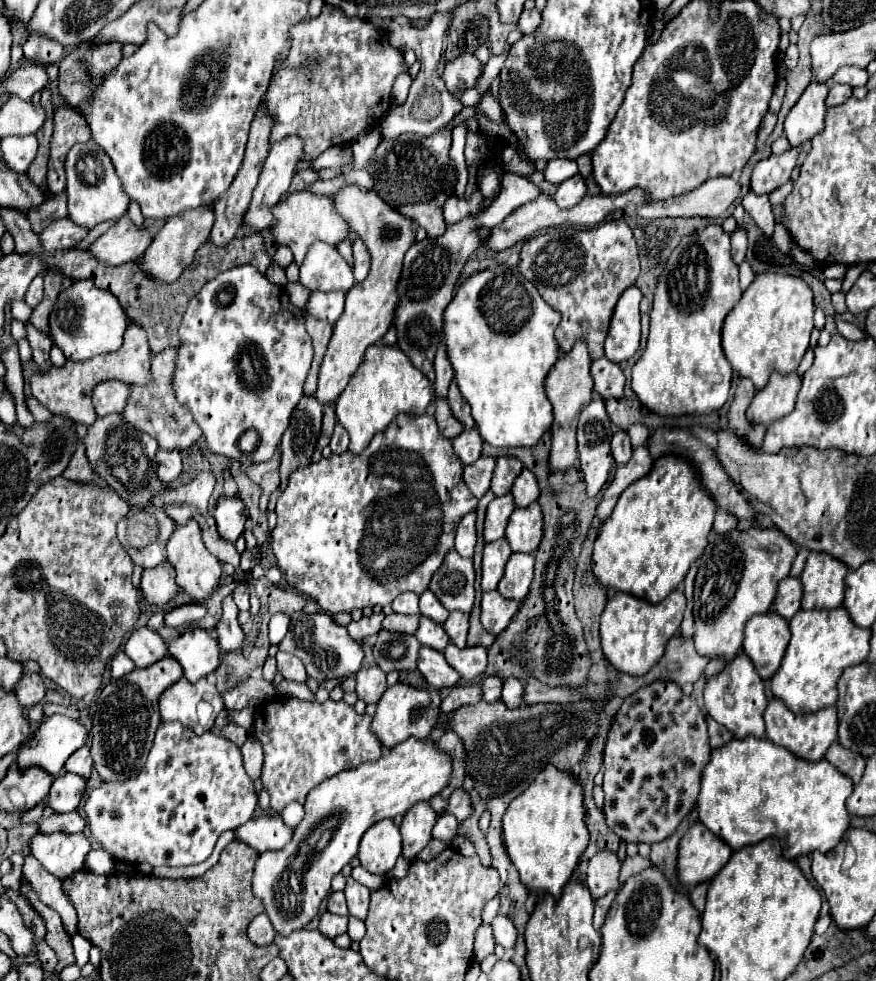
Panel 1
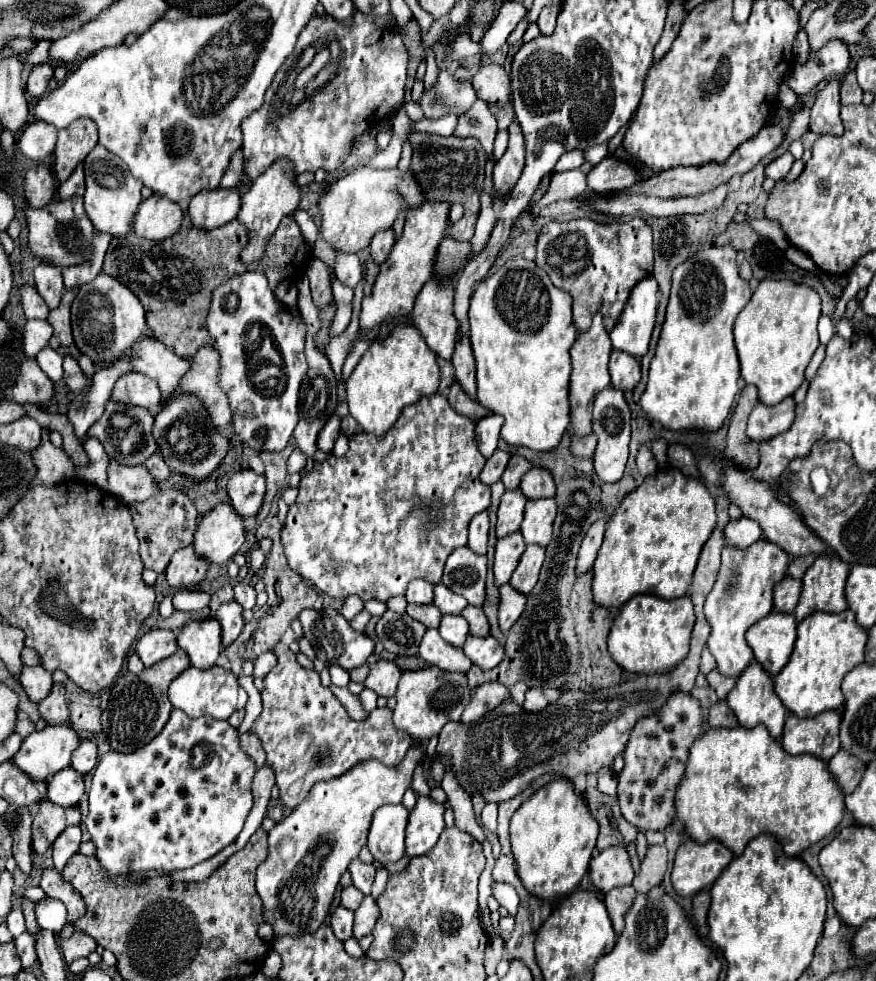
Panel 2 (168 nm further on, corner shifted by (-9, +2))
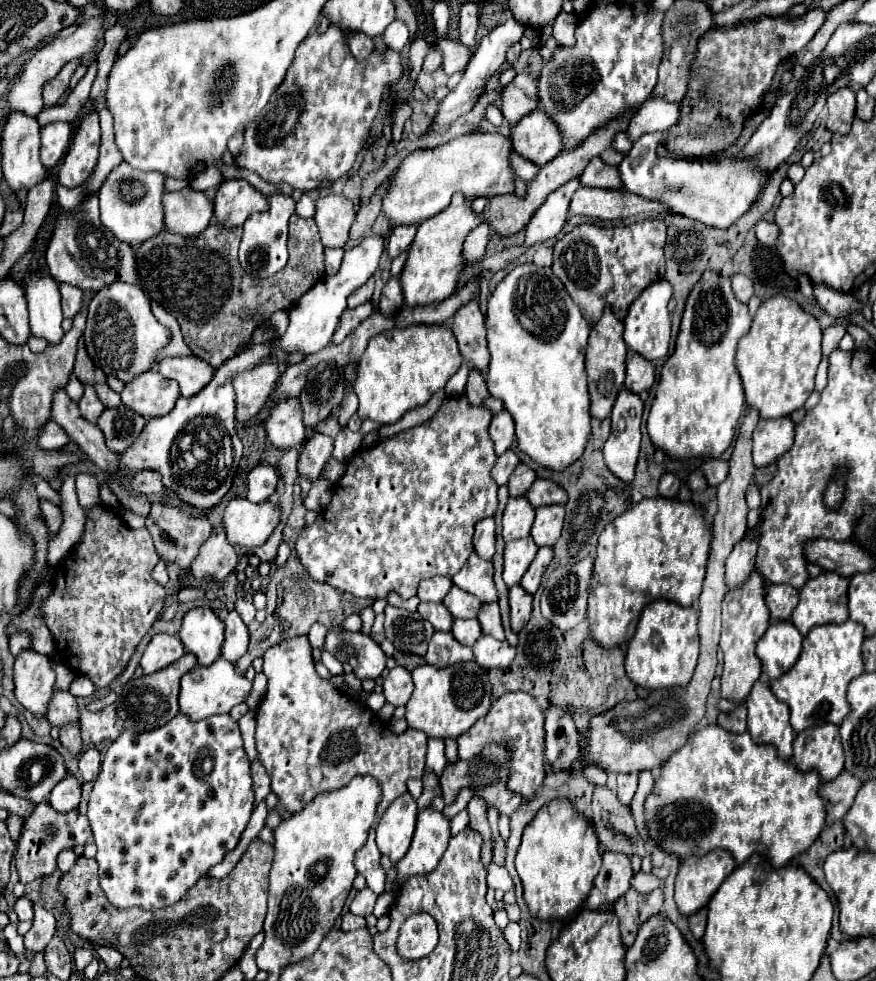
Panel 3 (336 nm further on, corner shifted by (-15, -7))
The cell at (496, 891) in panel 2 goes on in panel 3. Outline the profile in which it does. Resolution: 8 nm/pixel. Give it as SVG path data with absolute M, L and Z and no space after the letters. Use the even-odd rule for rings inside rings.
M490 864L488 866L488 886L494 886L494 888L500 888L504 892L508 892L514 884L512 884L512 878L508 876L508 870L504 866L498 866L498 864Z

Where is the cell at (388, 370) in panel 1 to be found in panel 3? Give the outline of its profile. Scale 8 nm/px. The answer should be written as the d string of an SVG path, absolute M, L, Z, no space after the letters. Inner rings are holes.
M414 324L408 328L386 330L370 338L360 356L358 378L354 382L354 392L360 400L358 416L380 424L398 422L406 412L426 404L434 392L442 390L460 366L462 356L456 336L444 324Z

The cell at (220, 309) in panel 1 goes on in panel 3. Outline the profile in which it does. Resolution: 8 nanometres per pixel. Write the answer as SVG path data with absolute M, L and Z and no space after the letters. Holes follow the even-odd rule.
M298 398L282 400L274 406L270 418L264 422L268 440L274 448L288 450L296 444L296 448L306 440L306 428L302 422L302 408Z

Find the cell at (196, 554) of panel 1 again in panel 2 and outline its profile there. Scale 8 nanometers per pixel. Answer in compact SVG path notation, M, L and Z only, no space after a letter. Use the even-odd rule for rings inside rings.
M220 503L208 511L194 533L194 553L210 565L224 565L244 543L244 519L232 511L230 503Z

